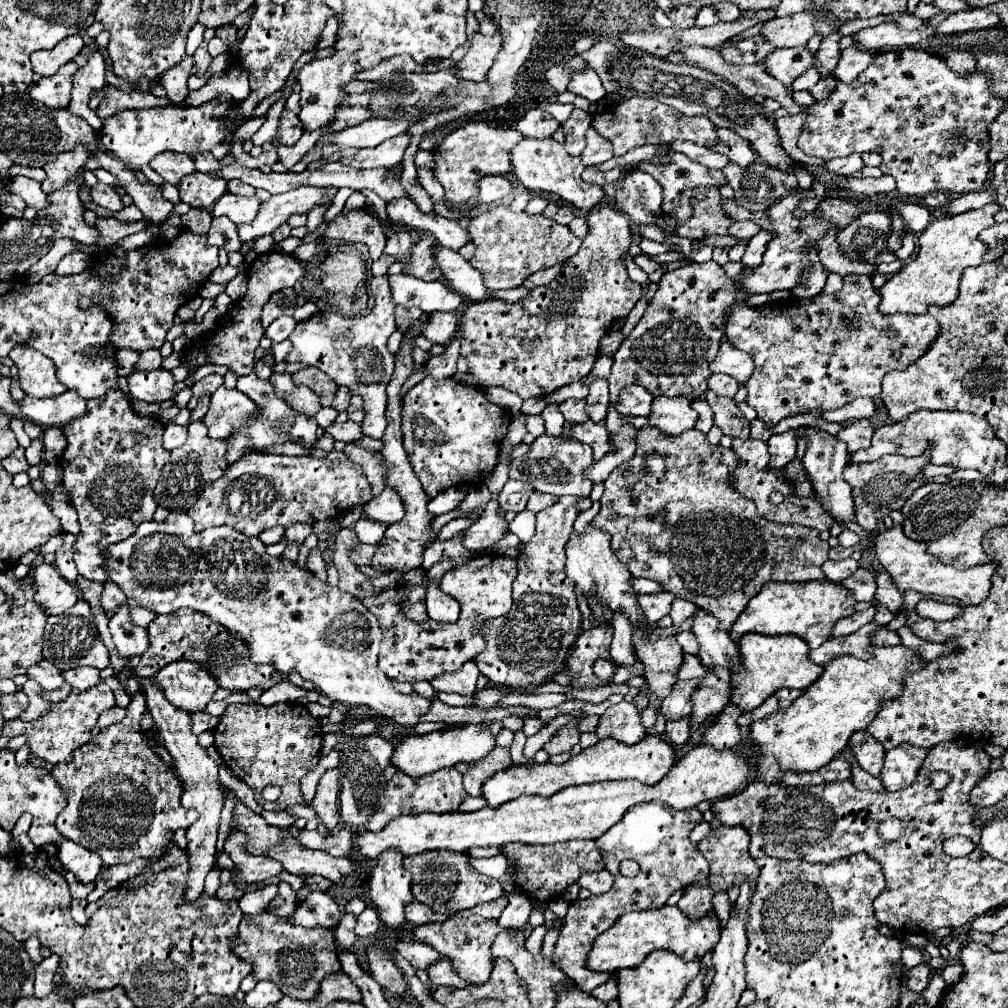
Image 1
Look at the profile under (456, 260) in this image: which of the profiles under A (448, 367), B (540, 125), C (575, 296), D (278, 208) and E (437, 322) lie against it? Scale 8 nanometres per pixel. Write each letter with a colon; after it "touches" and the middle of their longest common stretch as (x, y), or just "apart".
A: apart
B: apart
C: touches (479, 302)
D: apart
E: apart

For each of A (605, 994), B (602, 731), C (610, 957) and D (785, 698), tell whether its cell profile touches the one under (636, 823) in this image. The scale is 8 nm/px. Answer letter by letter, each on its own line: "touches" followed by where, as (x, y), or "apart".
A: touches (601, 984)
B: apart
C: touches (609, 928)
D: apart

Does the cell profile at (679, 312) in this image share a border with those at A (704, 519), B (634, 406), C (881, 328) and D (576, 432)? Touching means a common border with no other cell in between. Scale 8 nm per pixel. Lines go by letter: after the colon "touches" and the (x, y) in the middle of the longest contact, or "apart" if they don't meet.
A: touches (627, 460)
B: touches (627, 386)
C: touches (727, 316)
D: touches (607, 430)

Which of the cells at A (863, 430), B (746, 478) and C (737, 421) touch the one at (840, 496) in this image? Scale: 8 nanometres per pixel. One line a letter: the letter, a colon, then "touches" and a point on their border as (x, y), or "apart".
A: touches (844, 442)
B: touches (823, 508)
C: apart

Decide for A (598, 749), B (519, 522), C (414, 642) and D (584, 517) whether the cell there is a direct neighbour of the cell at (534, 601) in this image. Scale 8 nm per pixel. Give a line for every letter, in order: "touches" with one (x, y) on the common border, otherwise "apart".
A: apart
B: touches (535, 529)
C: touches (498, 616)
D: touches (574, 522)

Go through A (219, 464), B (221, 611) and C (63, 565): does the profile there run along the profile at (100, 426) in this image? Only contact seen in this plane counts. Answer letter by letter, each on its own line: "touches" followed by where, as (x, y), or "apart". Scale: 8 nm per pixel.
A: touches (159, 476)
B: touches (120, 541)
C: touches (73, 558)

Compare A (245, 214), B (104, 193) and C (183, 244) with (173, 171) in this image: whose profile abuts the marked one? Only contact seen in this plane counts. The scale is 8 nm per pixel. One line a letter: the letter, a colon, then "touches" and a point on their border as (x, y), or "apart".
A: apart
B: apart
C: apart

